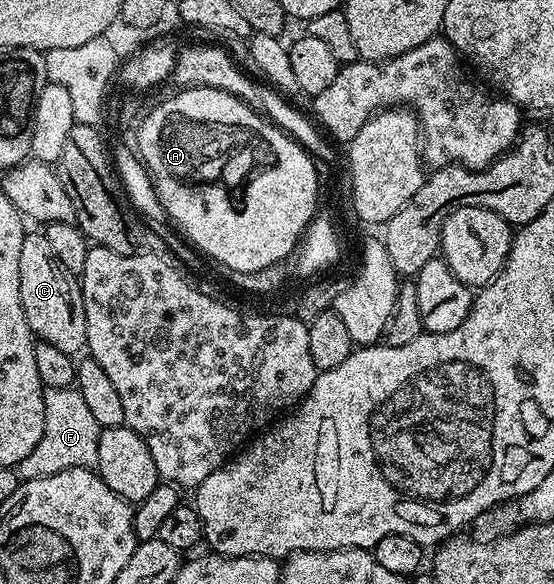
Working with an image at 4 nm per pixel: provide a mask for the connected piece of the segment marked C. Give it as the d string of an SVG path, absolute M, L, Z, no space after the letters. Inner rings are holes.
M43 231L28 232L21 243L21 307L32 334L53 347L75 355L87 343L83 290L76 274L61 265Z

